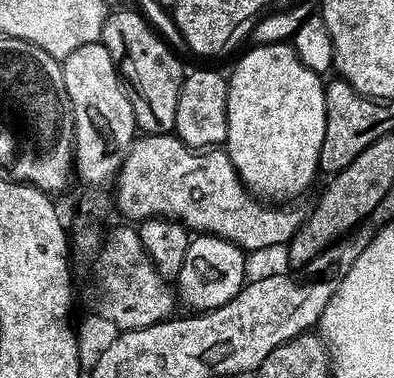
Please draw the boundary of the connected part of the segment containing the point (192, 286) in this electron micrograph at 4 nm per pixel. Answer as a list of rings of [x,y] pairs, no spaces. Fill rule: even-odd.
[[[196,234],[189,239],[186,250],[186,262],[182,262],[182,270],[178,277],[178,296],[189,304],[189,309],[197,313],[209,312],[222,307],[230,298],[240,293],[246,283],[246,253],[237,244],[223,240],[220,236]]]

